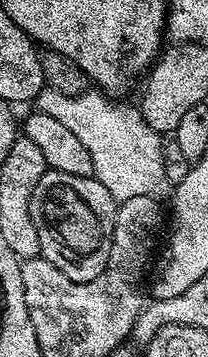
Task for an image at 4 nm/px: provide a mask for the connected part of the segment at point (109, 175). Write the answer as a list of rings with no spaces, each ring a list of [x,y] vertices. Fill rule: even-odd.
[[[45,86],[37,94],[35,107],[47,113],[47,117],[55,117],[55,121],[60,121],[66,129],[75,133],[75,137],[79,137],[87,153],[91,153],[92,178],[98,179],[115,201],[160,196],[160,191],[167,187],[162,136],[145,123],[140,110],[120,107],[113,99],[116,98],[97,89],[79,93],[79,97],[67,97],[67,93]]]

